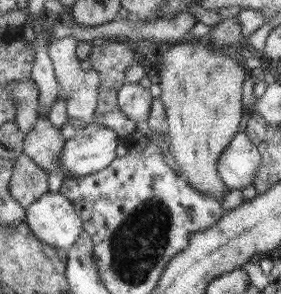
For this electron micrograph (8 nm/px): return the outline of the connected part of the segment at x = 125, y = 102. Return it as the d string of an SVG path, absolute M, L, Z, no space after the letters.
M126 83L118 92L117 102L121 111L134 123L143 122L151 112L153 97L149 89L140 84Z

